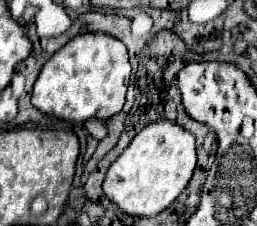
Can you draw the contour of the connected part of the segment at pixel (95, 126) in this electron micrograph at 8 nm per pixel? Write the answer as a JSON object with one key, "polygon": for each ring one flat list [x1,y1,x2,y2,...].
{"polygon":[[89,119,89,121,85,123,85,127,87,127,87,131,89,131,97,141,101,141,101,139,107,135,105,123,103,123,101,119]]}

